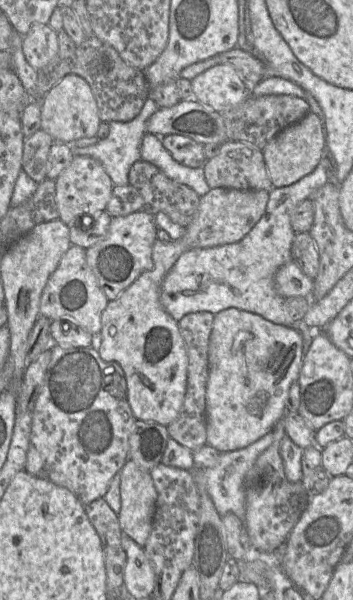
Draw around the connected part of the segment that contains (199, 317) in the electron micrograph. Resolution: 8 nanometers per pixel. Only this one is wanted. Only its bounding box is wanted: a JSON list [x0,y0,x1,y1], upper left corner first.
[167,312,214,451]

